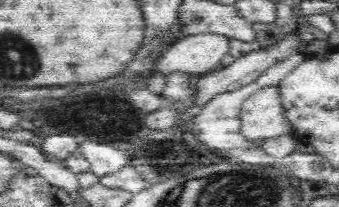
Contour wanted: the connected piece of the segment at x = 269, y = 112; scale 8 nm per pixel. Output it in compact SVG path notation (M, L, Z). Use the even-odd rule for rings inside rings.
M276 87L260 89L244 101L238 113L240 137L248 143L276 139L280 135L292 135L294 127L282 117Z

